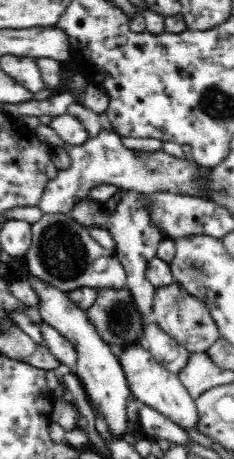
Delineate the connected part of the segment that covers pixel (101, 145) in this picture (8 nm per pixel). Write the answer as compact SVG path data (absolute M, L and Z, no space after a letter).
M40 124L34 129L35 136L52 147L62 146L71 158L67 169L59 170L57 177L47 183L39 209L44 213L70 214L71 209L89 196L89 191L97 185L108 183L125 190L133 190L143 195L153 192L173 192L206 199L210 193L204 187L208 168L193 159L177 159L161 151L143 152L127 149L117 132L101 130L97 137L89 138L81 145L65 143L49 125Z

